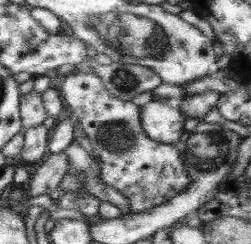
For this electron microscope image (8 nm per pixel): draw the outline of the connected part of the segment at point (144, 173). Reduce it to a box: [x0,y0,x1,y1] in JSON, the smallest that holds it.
[62,71,192,213]

